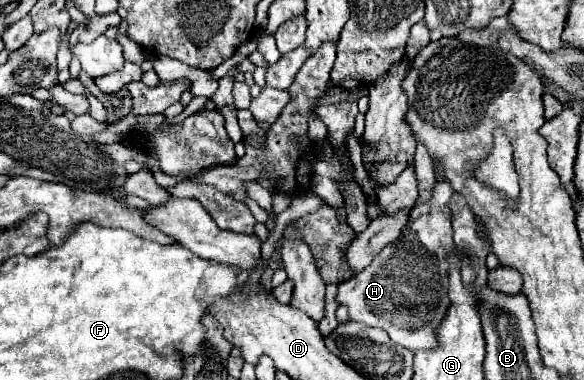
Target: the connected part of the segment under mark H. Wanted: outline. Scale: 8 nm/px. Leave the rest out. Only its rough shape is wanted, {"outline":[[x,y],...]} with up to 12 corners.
{"outline":[[438,177],[336,303],[412,351],[438,347],[452,187]]}

